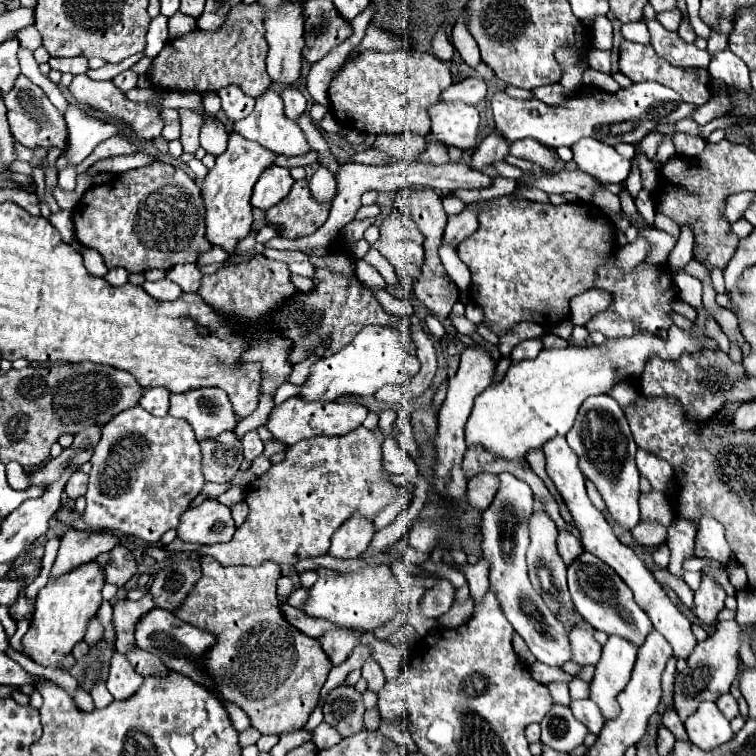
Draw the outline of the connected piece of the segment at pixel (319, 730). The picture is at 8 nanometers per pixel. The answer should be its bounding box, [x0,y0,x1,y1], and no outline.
[313,722,341,750]

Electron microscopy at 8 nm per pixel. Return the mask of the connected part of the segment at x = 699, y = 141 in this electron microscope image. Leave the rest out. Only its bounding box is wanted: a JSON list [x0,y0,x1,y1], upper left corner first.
[673,134,705,156]

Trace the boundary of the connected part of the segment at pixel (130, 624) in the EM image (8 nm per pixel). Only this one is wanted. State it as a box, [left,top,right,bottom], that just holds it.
[113,596,155,654]

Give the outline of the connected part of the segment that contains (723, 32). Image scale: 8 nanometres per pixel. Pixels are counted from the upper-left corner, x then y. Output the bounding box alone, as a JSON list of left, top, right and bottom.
[707,22,733,56]

